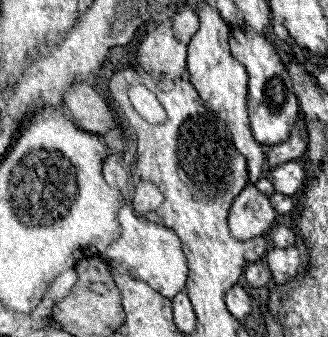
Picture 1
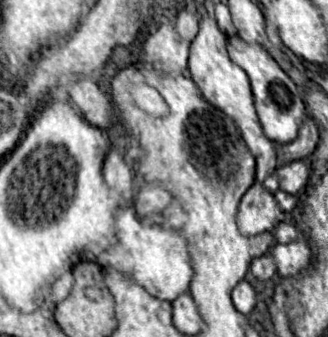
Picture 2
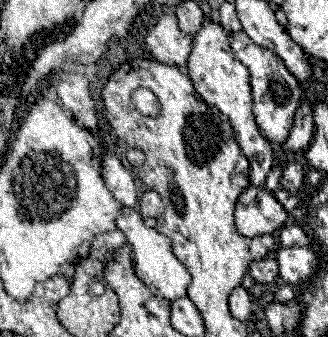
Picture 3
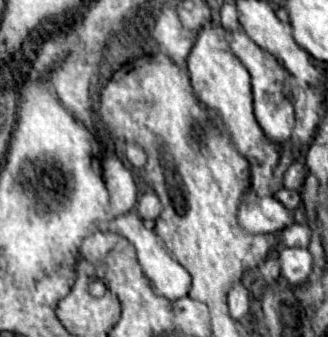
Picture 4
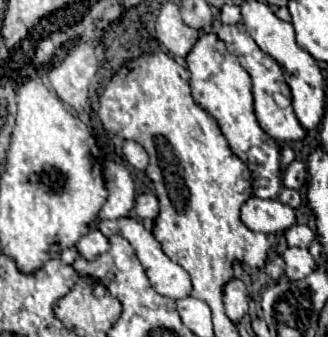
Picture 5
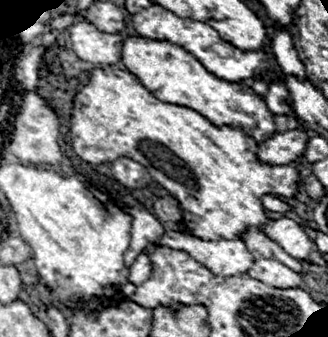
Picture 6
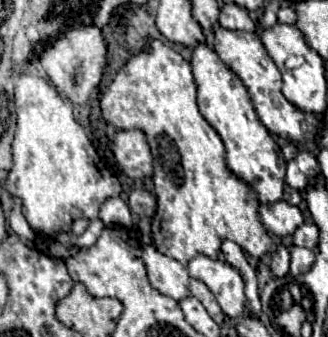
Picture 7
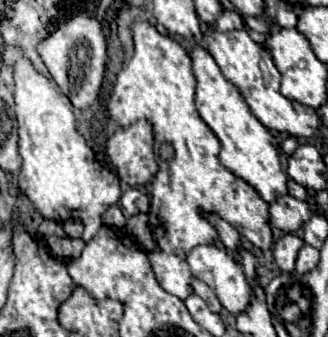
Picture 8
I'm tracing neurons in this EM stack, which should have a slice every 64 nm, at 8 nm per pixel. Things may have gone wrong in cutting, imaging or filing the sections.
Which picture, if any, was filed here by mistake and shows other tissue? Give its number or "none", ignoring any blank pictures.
none

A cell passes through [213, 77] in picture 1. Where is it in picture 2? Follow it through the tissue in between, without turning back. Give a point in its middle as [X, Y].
[221, 81]

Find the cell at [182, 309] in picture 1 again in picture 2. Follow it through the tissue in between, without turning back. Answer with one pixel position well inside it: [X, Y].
[188, 321]

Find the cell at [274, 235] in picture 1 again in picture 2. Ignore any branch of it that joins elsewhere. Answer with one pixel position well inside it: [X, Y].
[284, 234]

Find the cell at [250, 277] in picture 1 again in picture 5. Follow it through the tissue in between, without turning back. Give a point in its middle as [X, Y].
[275, 268]

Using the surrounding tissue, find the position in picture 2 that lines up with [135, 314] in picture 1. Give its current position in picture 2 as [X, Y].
[127, 321]

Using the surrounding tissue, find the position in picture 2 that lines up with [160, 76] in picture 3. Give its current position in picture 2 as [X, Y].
[163, 76]

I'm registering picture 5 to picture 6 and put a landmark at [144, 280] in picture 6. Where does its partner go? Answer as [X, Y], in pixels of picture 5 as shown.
[86, 251]

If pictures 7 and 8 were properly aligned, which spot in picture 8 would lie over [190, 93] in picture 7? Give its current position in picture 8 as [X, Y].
[186, 91]

